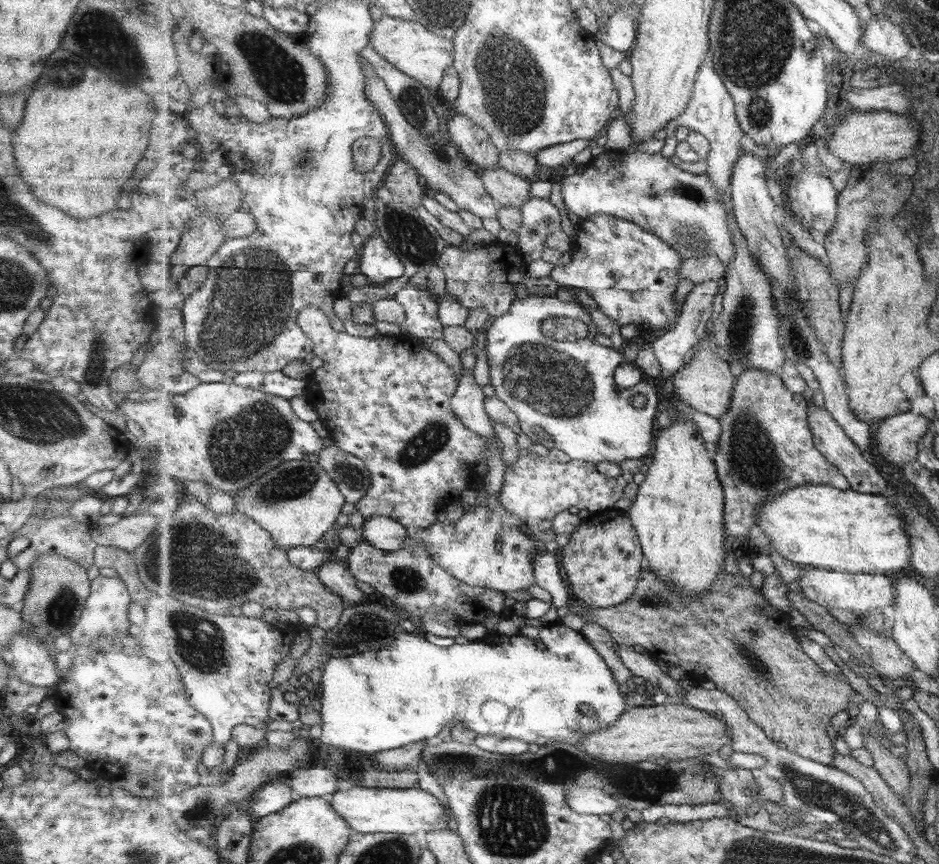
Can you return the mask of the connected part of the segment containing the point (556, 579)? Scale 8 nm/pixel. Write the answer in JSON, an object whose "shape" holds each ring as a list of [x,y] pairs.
{"shape":[[[545,549],[538,552],[532,565],[535,566],[537,585],[552,596],[553,607],[561,608],[569,602],[569,588],[563,580],[561,566],[559,566],[559,554],[549,554]]]}

